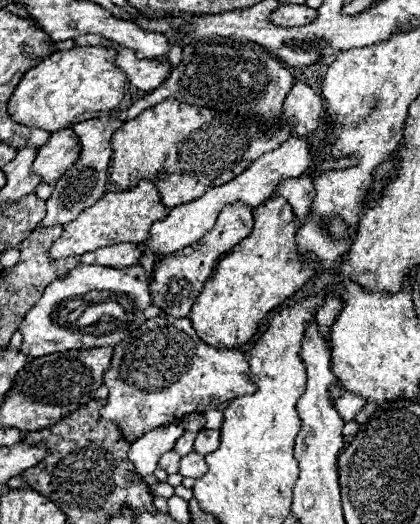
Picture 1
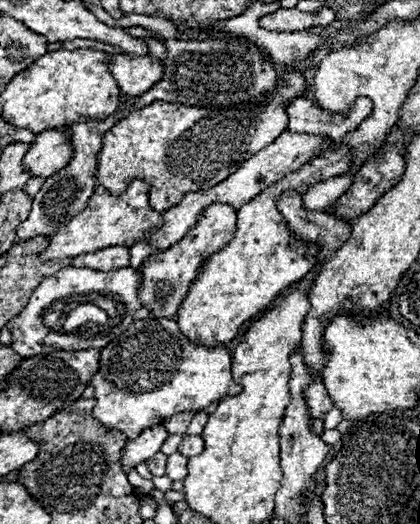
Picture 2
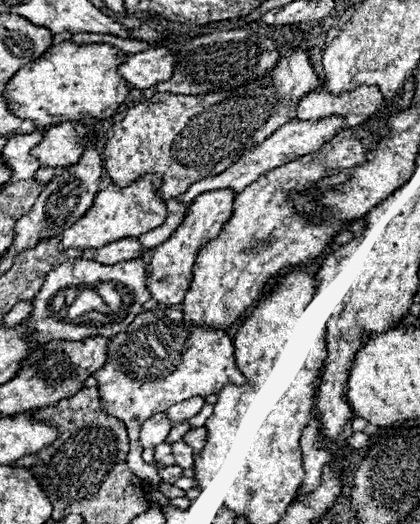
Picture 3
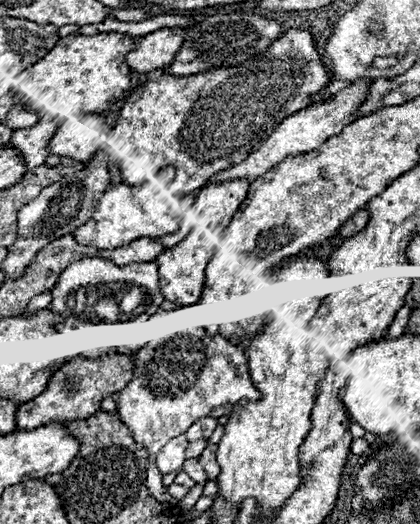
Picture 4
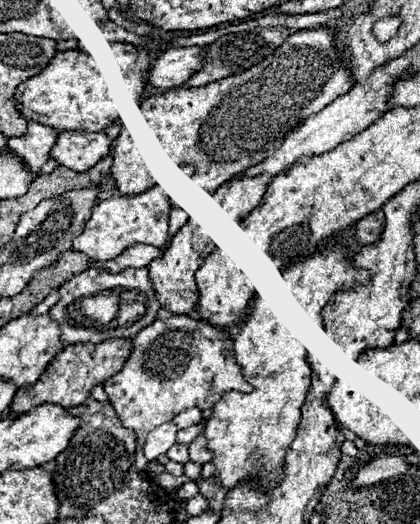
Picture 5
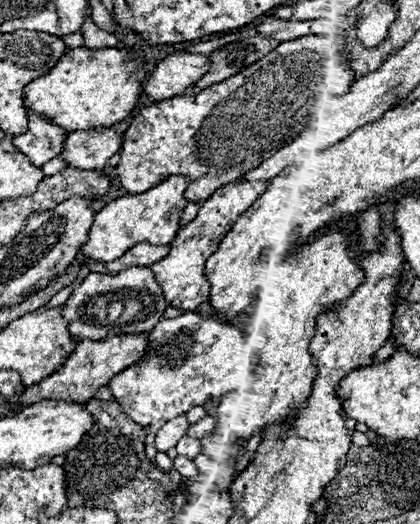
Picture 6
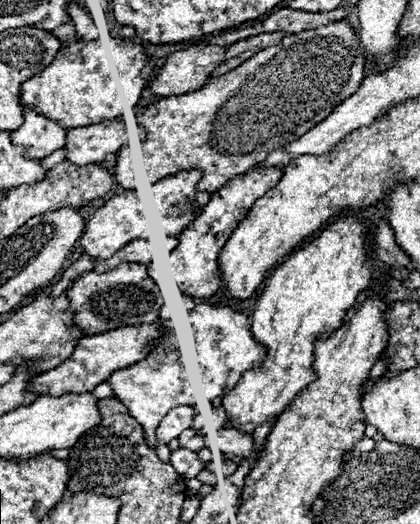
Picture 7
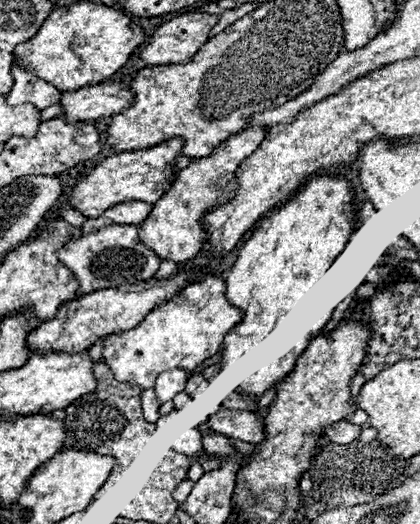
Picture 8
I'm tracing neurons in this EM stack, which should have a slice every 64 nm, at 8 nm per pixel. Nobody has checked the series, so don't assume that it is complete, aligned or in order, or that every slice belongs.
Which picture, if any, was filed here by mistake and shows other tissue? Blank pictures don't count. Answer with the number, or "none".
none

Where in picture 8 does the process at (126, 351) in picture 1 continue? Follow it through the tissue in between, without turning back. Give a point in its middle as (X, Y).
(189, 330)

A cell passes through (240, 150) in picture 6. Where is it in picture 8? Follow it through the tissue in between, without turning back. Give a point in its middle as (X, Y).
(272, 55)

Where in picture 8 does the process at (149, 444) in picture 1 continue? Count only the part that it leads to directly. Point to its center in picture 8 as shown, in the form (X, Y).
(170, 383)

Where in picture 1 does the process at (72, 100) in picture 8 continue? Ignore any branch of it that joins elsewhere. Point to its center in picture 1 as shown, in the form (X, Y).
(53, 159)

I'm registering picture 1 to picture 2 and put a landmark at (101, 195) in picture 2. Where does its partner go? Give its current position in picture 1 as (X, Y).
(114, 192)

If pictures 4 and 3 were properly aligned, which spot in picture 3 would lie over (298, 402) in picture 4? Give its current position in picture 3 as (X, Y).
(302, 397)

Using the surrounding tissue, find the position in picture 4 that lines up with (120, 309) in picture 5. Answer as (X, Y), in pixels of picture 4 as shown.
(126, 301)

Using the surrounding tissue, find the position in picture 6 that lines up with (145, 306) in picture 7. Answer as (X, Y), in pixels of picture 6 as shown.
(150, 308)

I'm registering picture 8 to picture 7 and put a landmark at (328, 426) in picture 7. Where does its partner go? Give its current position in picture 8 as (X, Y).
(320, 411)

